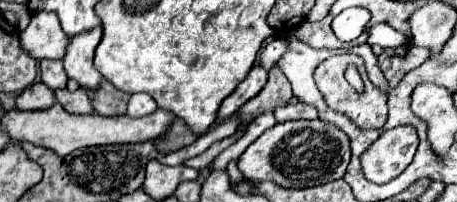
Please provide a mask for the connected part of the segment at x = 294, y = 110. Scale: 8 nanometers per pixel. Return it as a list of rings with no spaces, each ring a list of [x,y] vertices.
[[[296,102],[296,104],[288,104],[288,106],[280,106],[274,108],[274,116],[276,122],[286,122],[286,120],[302,120],[302,118],[316,118],[316,108],[304,102]]]

